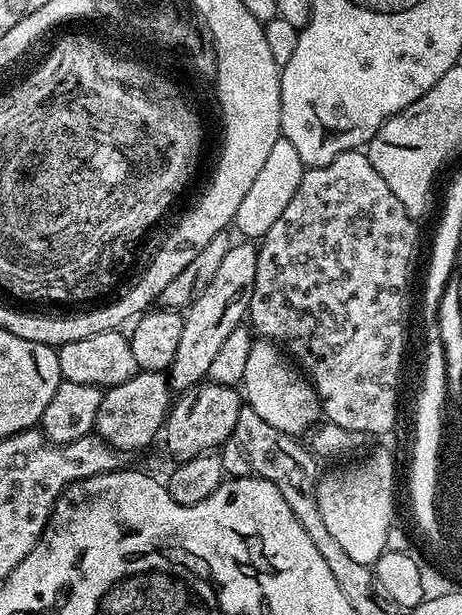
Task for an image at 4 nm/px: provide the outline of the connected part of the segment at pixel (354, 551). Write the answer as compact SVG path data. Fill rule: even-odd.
M376 448L365 460L348 464L319 477L316 486L318 511L330 535L354 558L372 566L388 548L388 535L396 516L396 464L384 448Z

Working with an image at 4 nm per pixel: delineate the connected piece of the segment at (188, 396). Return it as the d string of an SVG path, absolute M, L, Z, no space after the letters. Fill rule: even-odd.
M205 382L196 384L189 392L179 393L168 410L166 436L168 432L168 452L173 461L179 462L198 458L207 452L216 452L219 444L233 439L232 431L238 422L242 407L242 396L236 388Z

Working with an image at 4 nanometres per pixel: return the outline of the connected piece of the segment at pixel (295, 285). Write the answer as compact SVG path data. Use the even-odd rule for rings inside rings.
M357 150L355 152L347 152L346 154L338 154L338 158L334 158L334 162L330 162L326 166L307 169L302 182L298 182L298 191L295 192L294 198L290 198L290 203L287 204L286 210L282 210L282 215L274 222L274 226L270 226L270 230L266 230L266 234L259 241L256 250L258 254L258 271L254 278L254 294L250 294L250 306L248 307L246 317L247 323L257 337L271 340L277 348L287 353L299 365L304 375L311 380L312 386L316 389L316 393L320 399L320 411L327 423L333 424L334 426L342 426L342 430L358 432L365 437L384 436L396 424L396 399L400 396L400 367L404 364L404 339L408 336L408 279L412 276L412 259L416 256L416 243L420 240L420 232L416 229L416 224L417 221L410 214L406 214L402 202L398 202L398 197L390 191L390 186L386 186L386 181L382 178L382 174L378 174L378 170L374 170L367 151Z

